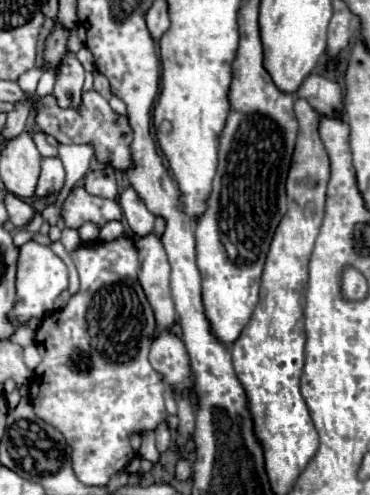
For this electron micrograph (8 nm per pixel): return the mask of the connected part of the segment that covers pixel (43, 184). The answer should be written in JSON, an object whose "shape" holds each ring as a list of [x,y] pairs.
{"shape":[[[44,157],[36,195],[46,197],[46,195],[52,195],[54,191],[58,193],[64,187],[64,177],[66,173],[64,173],[64,165],[60,157]]]}

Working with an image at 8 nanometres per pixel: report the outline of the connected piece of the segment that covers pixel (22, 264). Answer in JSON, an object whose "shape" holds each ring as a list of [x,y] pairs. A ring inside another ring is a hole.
{"shape":[[[28,241],[20,247],[18,255],[18,275],[16,275],[16,305],[12,317],[20,323],[30,319],[44,319],[54,311],[56,297],[68,287],[68,269],[64,261],[48,247],[36,241]]]}

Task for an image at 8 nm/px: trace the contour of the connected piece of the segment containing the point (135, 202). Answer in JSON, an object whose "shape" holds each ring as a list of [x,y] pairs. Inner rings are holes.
{"shape":[[[126,187],[120,193],[118,201],[120,201],[120,207],[124,211],[124,217],[126,217],[128,225],[130,225],[130,229],[136,235],[140,235],[140,237],[148,235],[152,231],[154,215],[148,211],[148,207],[144,205],[144,201],[138,197],[138,193],[134,191],[134,187]]]}

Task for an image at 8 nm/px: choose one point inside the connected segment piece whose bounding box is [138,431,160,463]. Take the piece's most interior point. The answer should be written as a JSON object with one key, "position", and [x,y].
{"position":[148,450]}

